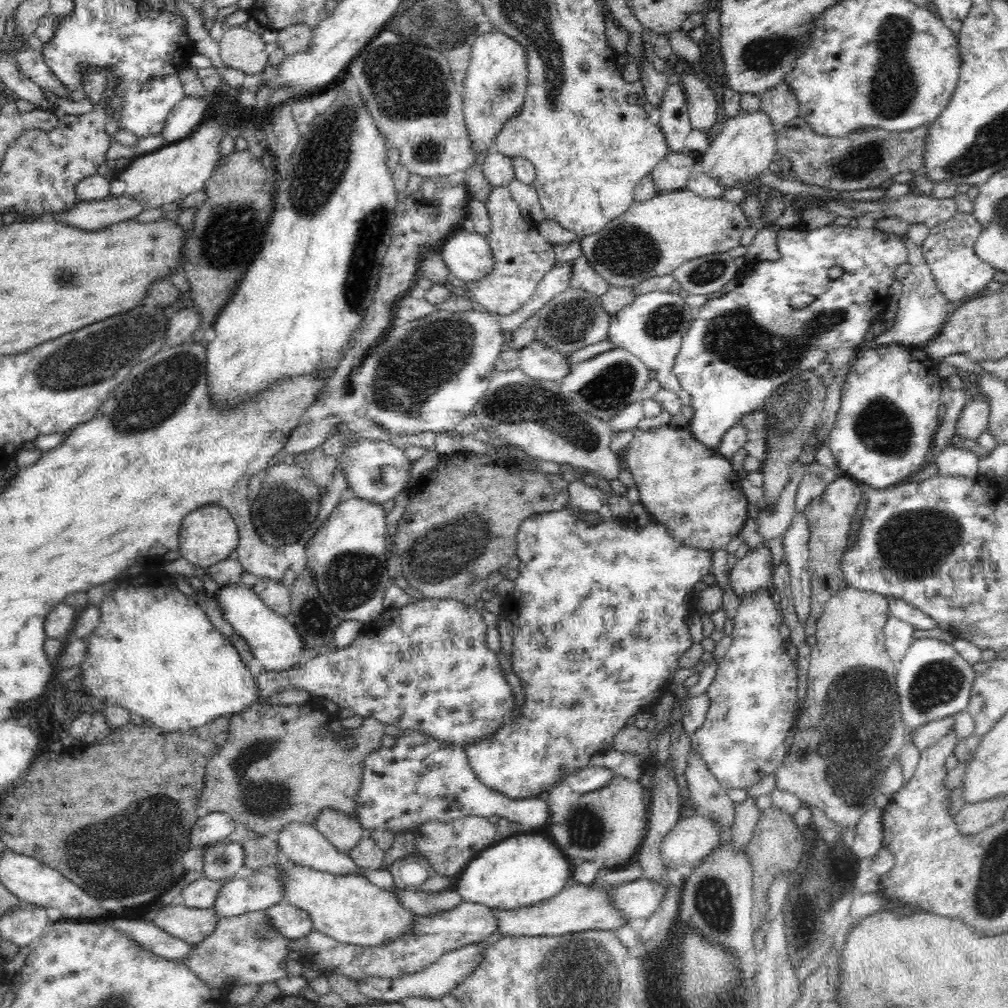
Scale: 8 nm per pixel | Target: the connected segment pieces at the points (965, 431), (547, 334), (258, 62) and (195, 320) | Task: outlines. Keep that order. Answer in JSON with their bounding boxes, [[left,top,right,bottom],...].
[[955,391,989,440],[535,286,610,354],[220,26,270,74],[164,306,200,347]]

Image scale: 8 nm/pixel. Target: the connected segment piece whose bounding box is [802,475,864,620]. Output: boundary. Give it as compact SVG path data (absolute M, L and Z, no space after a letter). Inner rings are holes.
M842 475L837 477L831 484L828 484L818 500L802 510L808 520L810 530L807 571L811 584L810 615L816 620L820 618L832 594L848 587L840 570L840 561L843 553L848 549L852 517L863 495L858 482L849 476Z

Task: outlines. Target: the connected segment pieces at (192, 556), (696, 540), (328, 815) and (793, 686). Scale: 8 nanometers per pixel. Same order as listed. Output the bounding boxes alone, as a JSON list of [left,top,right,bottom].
[[178,505,240,568],[619,424,749,553],[314,809,365,853],[691,588,798,789]]

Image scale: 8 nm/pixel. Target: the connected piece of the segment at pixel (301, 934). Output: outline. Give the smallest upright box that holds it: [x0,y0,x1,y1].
[265,902,314,940]

